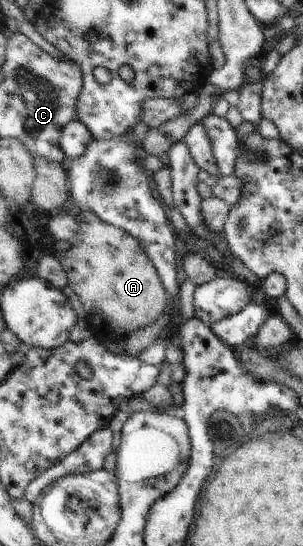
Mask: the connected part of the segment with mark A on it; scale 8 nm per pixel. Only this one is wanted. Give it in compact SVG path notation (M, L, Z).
M82 210L75 218L79 221L78 231L69 239L70 248L59 254L59 260L65 269L70 289L84 306L93 337L102 342L121 341L132 331L152 325L166 309L167 293L158 270L150 263L140 242L126 230L102 221L92 210Z

